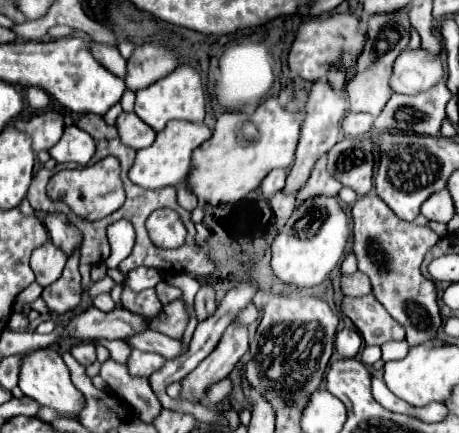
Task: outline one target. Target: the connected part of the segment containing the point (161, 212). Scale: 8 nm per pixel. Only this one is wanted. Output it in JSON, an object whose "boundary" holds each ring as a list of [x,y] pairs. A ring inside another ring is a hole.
{"boundary":[[[156,209],[146,219],[150,241],[160,249],[178,249],[186,241],[186,227],[172,209]]]}

